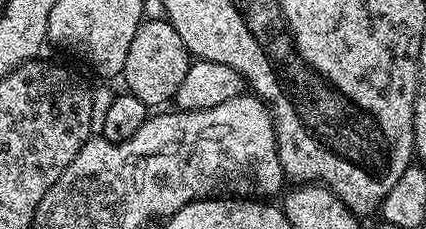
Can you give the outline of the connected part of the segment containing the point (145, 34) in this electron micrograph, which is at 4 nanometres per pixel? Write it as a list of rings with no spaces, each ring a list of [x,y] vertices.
[[[163,17],[152,18],[141,21],[138,32],[134,32],[134,40],[130,44],[130,52],[126,52],[126,64],[122,81],[125,82],[127,93],[138,96],[138,100],[142,100],[142,104],[146,104],[149,108],[160,108],[163,102],[171,103],[176,97],[178,88],[182,85],[182,80],[186,77],[190,65],[190,55],[186,44],[182,44],[182,36],[178,36],[178,32],[174,32],[174,28]]]

